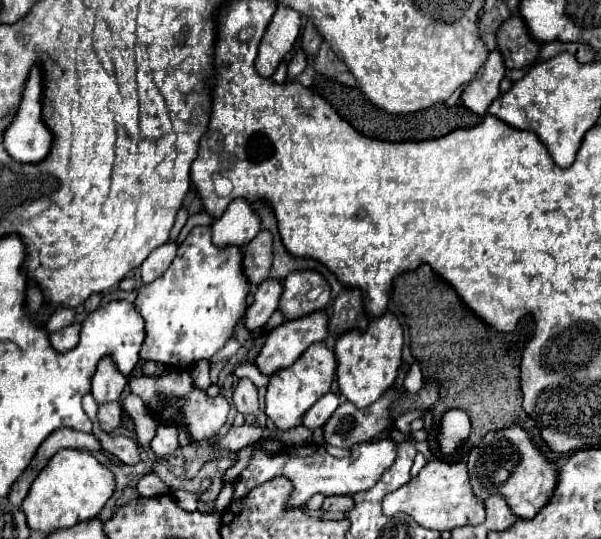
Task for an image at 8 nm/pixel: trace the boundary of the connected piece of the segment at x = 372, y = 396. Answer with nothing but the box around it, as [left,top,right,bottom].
[334,311,404,409]

